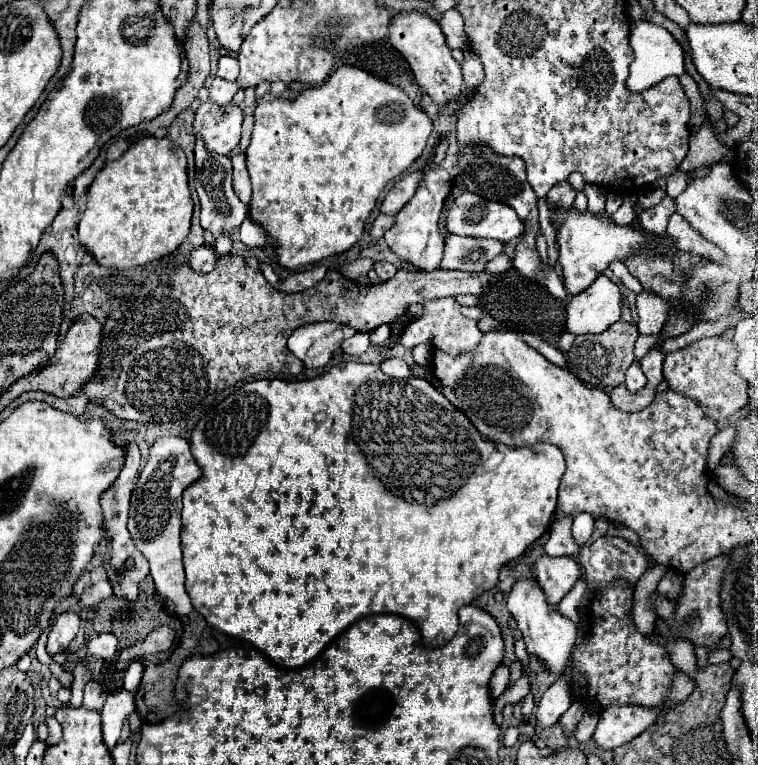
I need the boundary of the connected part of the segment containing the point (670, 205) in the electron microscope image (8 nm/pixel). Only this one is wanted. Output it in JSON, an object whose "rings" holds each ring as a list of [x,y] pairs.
{"rings":[[[664,198],[656,208],[650,208],[650,210],[644,210],[640,212],[640,224],[642,228],[648,228],[648,232],[660,232],[660,236],[666,234],[666,224],[668,224],[668,218],[676,212],[674,208],[674,200],[672,198]]]}

